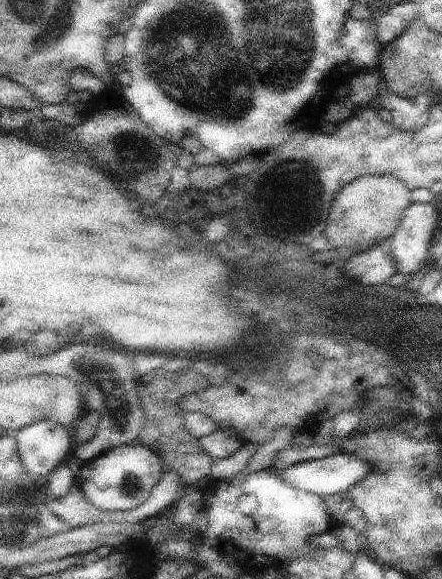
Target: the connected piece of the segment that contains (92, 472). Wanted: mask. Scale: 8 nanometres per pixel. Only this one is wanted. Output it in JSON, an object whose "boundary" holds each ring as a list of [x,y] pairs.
{"boundary":[[[138,441],[128,445],[113,447],[103,454],[96,456],[94,459],[85,461],[79,469],[78,474],[79,486],[86,499],[99,510],[113,512],[116,510],[128,511],[144,505],[151,496],[153,487],[162,479],[165,471],[160,456]]]}

